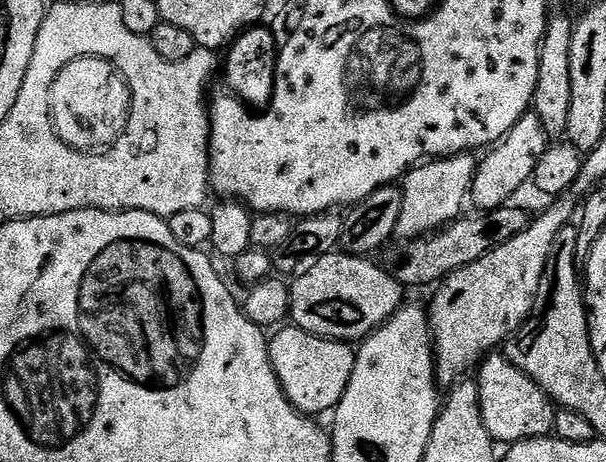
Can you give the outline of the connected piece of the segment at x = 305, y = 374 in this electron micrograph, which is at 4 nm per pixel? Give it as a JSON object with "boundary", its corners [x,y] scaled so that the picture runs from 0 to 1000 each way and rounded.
{"boundary":[[[482,701],[465,703],[452,723],[444,732],[444,784],[477,872],[505,900],[554,887],[589,777],[584,751],[510,723]]]}

